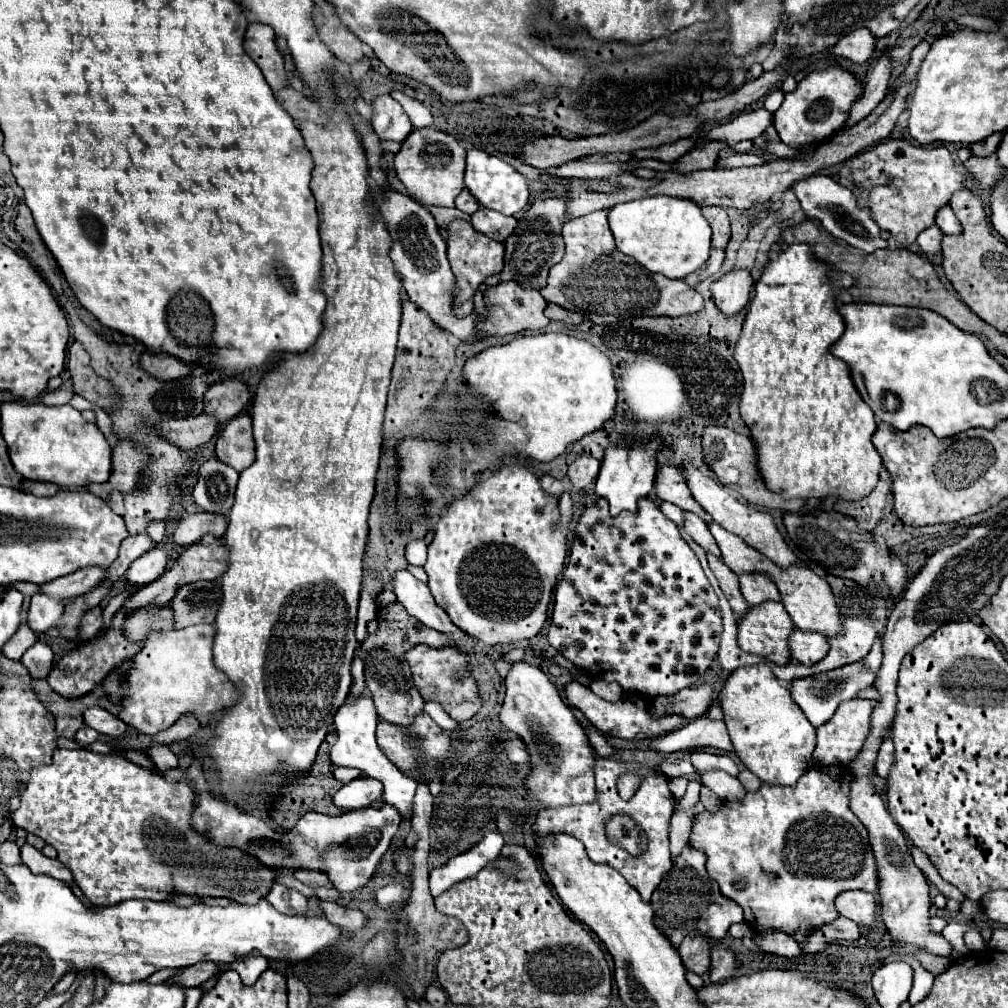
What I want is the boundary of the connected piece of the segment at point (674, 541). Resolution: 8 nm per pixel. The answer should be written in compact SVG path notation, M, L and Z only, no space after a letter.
M599 499L593 505L589 505L575 529L573 535L573 545L571 545L571 553L569 553L569 561L563 569L563 577L555 589L555 609L553 609L553 623L549 627L547 639L549 643L561 651L563 657L567 657L569 661L573 661L575 665L579 665L581 669L585 669L585 673L591 679L603 679L603 681L617 681L625 691L631 693L639 693L645 697L659 697L659 695L675 695L677 691L695 685L701 675L707 671L707 667L711 665L713 657L717 655L717 647L719 647L719 633L721 633L721 613L719 613L719 601L717 595L713 591L713 587L709 585L709 579L705 577L695 553L691 551L691 547L683 541L683 537L679 535L679 529L673 521L669 521L661 509L651 501L651 499L643 499L639 501L639 513L619 513L619 517L611 517L609 515L609 505L607 501Z

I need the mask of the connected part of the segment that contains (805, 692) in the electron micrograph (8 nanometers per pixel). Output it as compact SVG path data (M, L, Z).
M879 637L875 641L875 645L871 647L871 651L861 661L837 667L833 671L823 671L823 673L817 673L813 677L801 677L801 679L791 681L791 685L789 685L791 699L801 707L801 711L805 713L805 717L809 719L809 723L813 727L819 727L819 725L827 723L833 717L835 709L843 701L849 701L849 699L857 697L859 691L863 691L867 687L873 687L873 681L875 681L877 671L881 667L881 659L883 659L883 641Z

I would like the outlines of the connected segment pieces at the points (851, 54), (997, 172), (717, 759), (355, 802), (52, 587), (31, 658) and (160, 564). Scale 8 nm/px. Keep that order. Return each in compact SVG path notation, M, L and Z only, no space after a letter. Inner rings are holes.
M853 31L853 33L845 35L845 37L833 47L833 53L839 55L839 57L849 59L849 61L853 61L853 63L865 63L865 61L871 57L871 53L873 53L875 43L877 43L877 41L875 41L871 35L855 35L855 31Z
M995 153L989 157L971 157L965 161L965 167L981 187L995 185L1005 173L1005 167L999 163Z
M693 751L691 753L691 765L695 767L695 771L699 775L707 773L707 771L725 771L725 773L737 777L737 773L739 773L737 765L727 755L713 755L713 753L703 753L703 751Z
M355 779L347 785L343 785L335 797L333 797L333 805L337 809L345 809L345 811L355 811L355 809L363 809L369 807L373 801L377 801L383 793L383 785L375 779Z
M83 567L75 573L59 577L47 585L41 585L41 593L57 599L73 599L101 585L105 577L107 577L107 569L103 567Z
M37 641L23 653L21 663L29 669L33 679L45 679L53 667L53 651L47 643Z
M155 547L151 553L145 553L143 557L139 557L137 561L133 561L127 569L127 583L137 587L137 585L147 585L151 581L155 581L167 565L167 553L161 547Z

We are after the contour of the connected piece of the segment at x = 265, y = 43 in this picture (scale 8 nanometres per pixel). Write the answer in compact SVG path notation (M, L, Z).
M249 23L247 31L245 31L243 47L245 47L245 53L263 71L263 77L267 79L267 83L273 91L287 87L283 57L275 47L275 33L271 27L267 27L263 23Z

